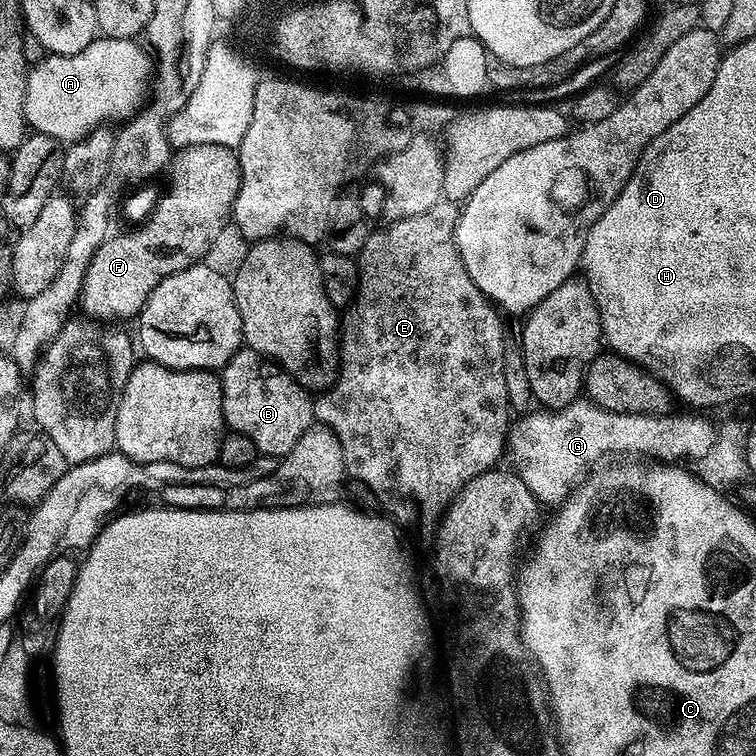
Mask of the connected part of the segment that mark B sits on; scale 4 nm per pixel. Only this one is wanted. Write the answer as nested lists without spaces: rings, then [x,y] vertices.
[[[247,346],[234,353],[219,373],[224,423],[254,442],[257,453],[283,458],[314,423],[313,397],[279,364]]]

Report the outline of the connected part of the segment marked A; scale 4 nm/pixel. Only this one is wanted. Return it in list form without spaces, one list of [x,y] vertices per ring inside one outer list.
[[[97,38],[86,46],[86,50],[78,50],[78,54],[45,55],[29,69],[25,123],[35,133],[44,133],[69,144],[107,125],[110,122],[107,120],[131,120],[145,107],[154,76],[153,57],[136,43],[135,39]]]

